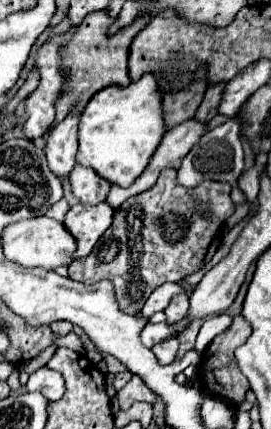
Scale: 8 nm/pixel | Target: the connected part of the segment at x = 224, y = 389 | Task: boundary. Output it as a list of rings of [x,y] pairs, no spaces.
[[[236,316],[230,324],[228,330],[218,334],[206,354],[204,354],[204,364],[202,364],[202,380],[206,390],[226,398],[232,404],[238,404],[244,400],[244,394],[248,390],[246,376],[240,372],[234,350],[246,342],[250,336],[250,326],[244,322],[244,318]]]

